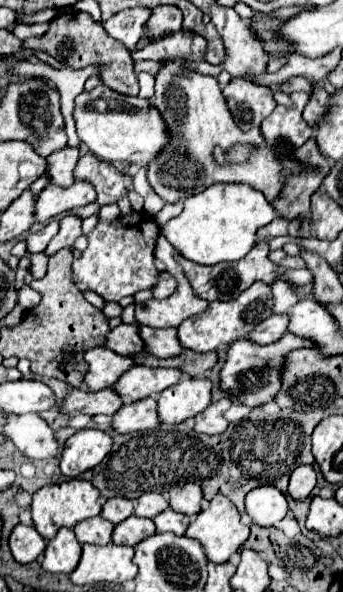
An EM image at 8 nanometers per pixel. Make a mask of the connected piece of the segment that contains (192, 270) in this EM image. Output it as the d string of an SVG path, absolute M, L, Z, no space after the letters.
M265 240L257 242L255 248L241 260L235 262L223 262L223 264L215 264L211 268L203 266L203 264L191 264L189 260L183 260L183 256L179 256L179 252L175 252L175 260L177 264L183 268L185 276L189 278L193 290L197 292L197 296L211 300L235 300L245 288L249 288L255 280L263 280L267 284L271 284L273 280L277 280L277 264L273 264L269 258L269 246Z

